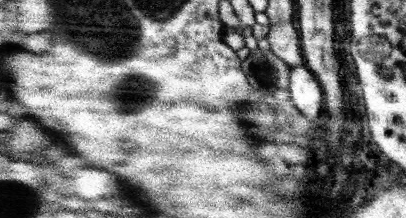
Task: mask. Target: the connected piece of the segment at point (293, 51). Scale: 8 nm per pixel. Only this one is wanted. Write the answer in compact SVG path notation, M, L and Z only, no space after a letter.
M270 24L270 32L266 36L270 51L282 58L290 66L302 66L304 55L300 48L300 35L291 24Z

